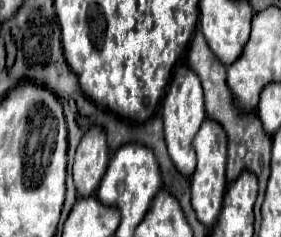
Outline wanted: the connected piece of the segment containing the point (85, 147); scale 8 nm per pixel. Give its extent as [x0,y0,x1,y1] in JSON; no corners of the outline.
[71,128,109,198]

